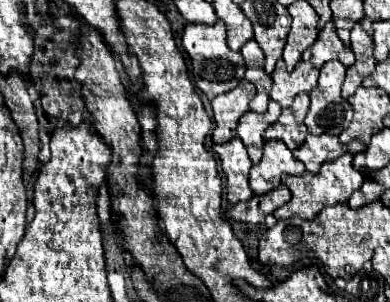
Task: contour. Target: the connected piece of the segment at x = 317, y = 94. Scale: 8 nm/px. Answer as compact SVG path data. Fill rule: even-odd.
M331 60L327 62L323 68L321 68L321 74L319 74L319 82L317 86L311 90L311 106L309 106L309 112L305 116L305 126L309 128L311 134L321 134L321 132L327 132L327 134L333 134L333 136L339 136L347 124L353 120L353 108L351 104L341 96L341 84L343 84L343 78L345 78L345 66L339 62L339 60Z

